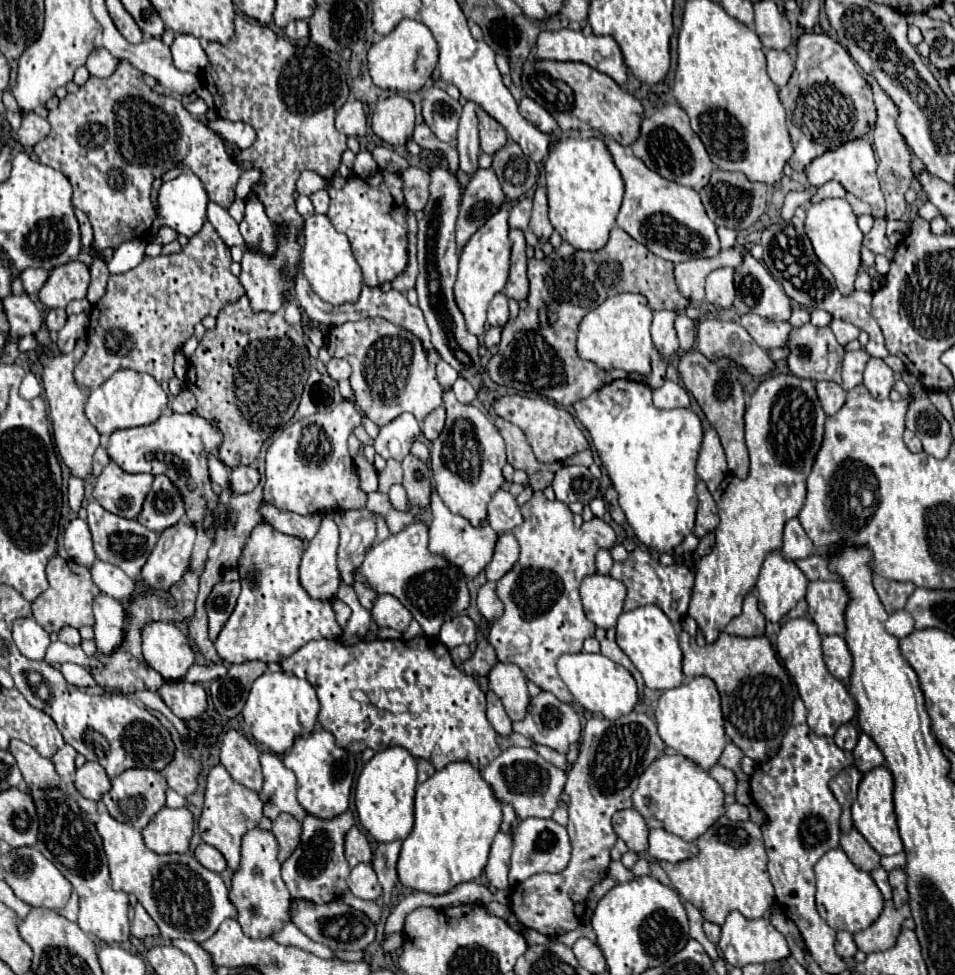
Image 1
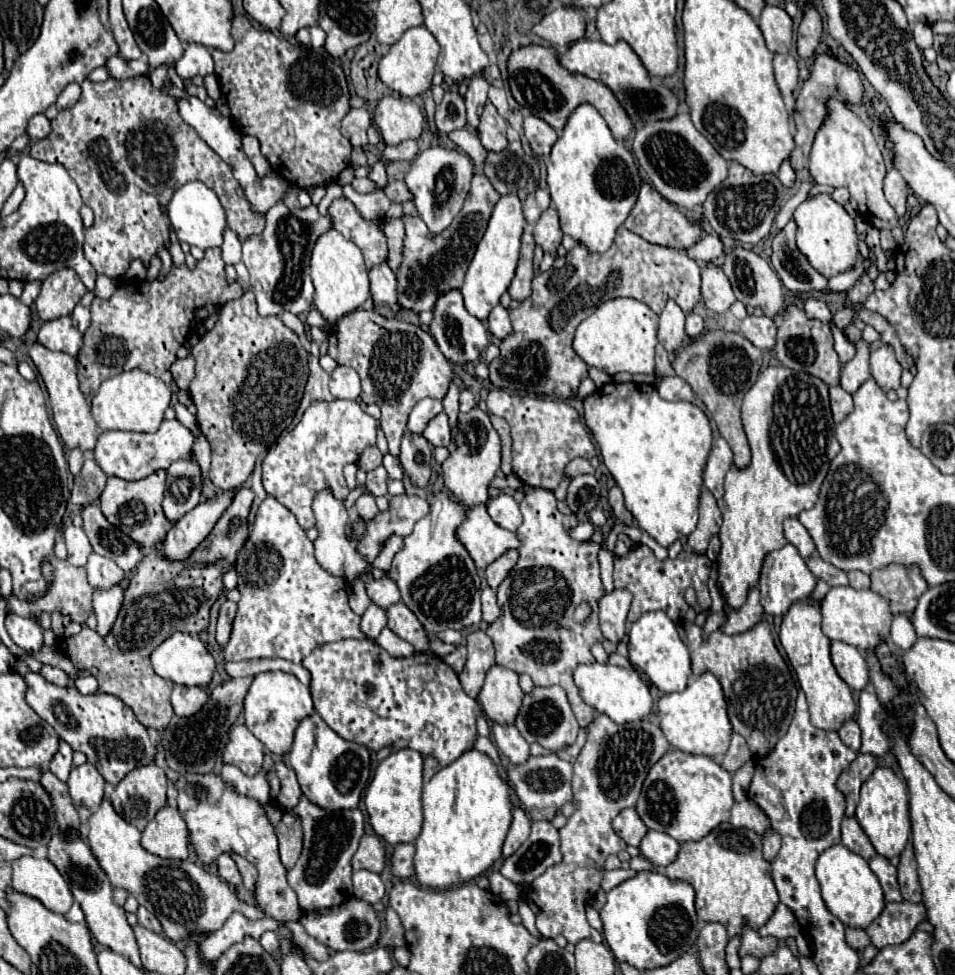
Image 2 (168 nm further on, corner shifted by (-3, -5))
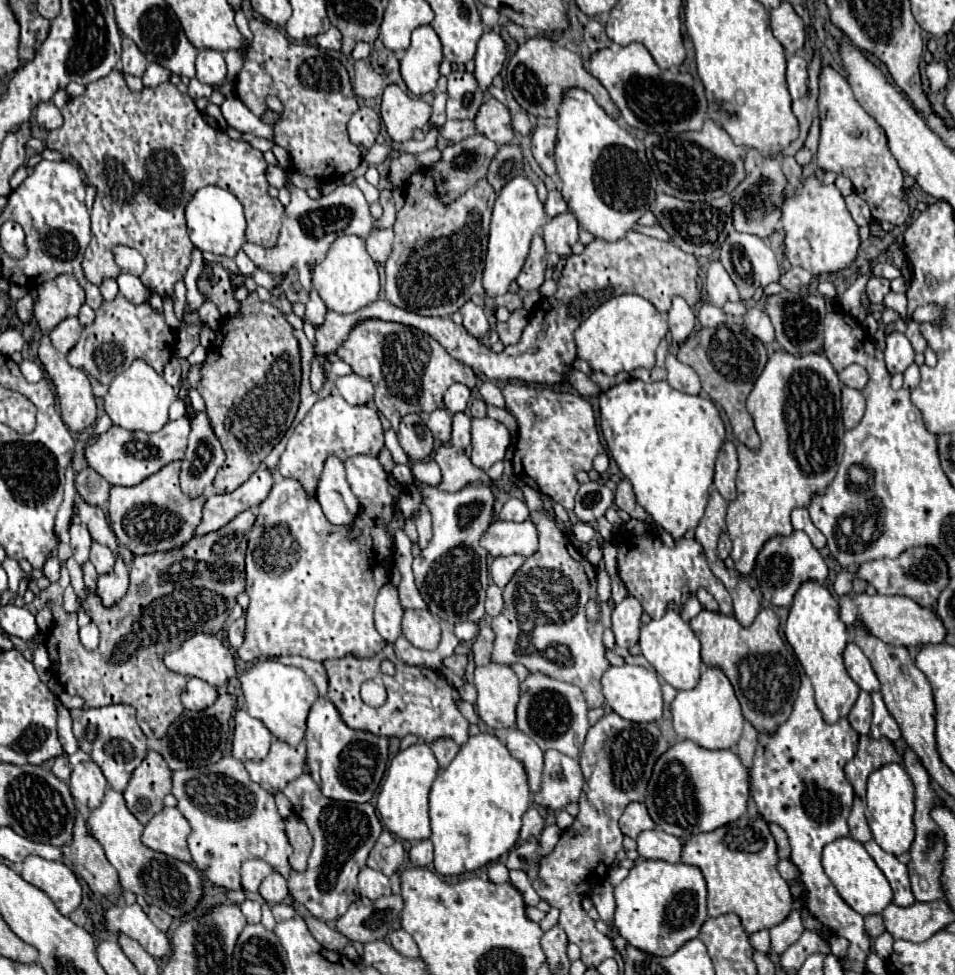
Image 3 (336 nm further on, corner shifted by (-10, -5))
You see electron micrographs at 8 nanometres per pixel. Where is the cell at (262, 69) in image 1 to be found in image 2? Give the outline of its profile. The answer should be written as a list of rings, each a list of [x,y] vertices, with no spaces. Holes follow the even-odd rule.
[[[249,17],[233,19],[235,49],[225,53],[213,49],[215,75],[223,97],[231,107],[231,117],[245,135],[255,135],[261,143],[263,155],[269,159],[273,171],[299,189],[313,185],[331,185],[337,175],[351,163],[351,143],[341,135],[341,119],[349,113],[349,89],[341,65],[325,49],[307,49],[293,45],[283,37],[273,35],[269,29],[257,29]]]

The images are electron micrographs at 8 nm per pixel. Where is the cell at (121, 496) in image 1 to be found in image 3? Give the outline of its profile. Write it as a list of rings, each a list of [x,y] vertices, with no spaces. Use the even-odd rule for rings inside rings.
[[[174,461],[174,463],[170,463],[170,465],[166,465],[166,467],[162,467],[154,477],[148,477],[146,481],[142,481],[140,485],[134,485],[134,487],[112,487],[110,489],[110,501],[108,501],[108,513],[110,513],[110,523],[112,523],[112,529],[114,529],[114,533],[116,533],[116,537],[118,537],[118,541],[124,545],[124,547],[128,547],[134,555],[146,555],[146,553],[158,553],[158,551],[170,551],[170,549],[174,549],[174,547],[182,547],[186,541],[190,541],[192,539],[192,531],[194,531],[194,525],[198,525],[198,521],[202,519],[202,501],[204,501],[204,497],[200,497],[198,501],[190,501],[182,491],[180,491],[180,485],[178,485],[178,473],[180,473],[180,461]]]

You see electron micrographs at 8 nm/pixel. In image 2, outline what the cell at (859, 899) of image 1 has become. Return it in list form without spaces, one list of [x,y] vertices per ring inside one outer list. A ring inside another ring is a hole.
[[[839,843],[839,845],[825,849],[817,859],[815,871],[817,871],[817,879],[821,885],[821,893],[823,893],[823,901],[827,909],[835,917],[839,917],[847,927],[865,929],[883,911],[885,899],[883,899],[879,879],[869,869],[869,863],[863,857],[859,857],[857,853],[849,851],[845,845]]]

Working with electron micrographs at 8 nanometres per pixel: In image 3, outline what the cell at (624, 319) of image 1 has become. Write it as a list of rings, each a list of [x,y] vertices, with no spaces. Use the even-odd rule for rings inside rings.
[[[620,295],[602,303],[574,333],[578,359],[592,365],[594,371],[606,375],[618,375],[622,371],[630,373],[634,369],[652,369],[654,355],[660,339],[668,333],[668,323],[664,315],[640,295]]]

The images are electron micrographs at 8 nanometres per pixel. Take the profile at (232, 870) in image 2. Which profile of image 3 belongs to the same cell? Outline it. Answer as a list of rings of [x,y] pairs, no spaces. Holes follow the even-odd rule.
[[[248,859],[240,867],[240,877],[242,877],[242,887],[246,891],[258,891],[258,885],[266,873],[272,873],[274,869],[266,865],[262,859]]]

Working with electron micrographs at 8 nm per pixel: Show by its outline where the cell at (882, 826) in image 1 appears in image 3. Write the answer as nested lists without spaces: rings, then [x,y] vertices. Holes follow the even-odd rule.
[[[898,763],[882,765],[880,769],[872,771],[868,777],[868,805],[866,805],[866,819],[872,829],[874,841],[892,855],[902,855],[910,849],[914,841],[914,785],[906,773],[906,769]]]

